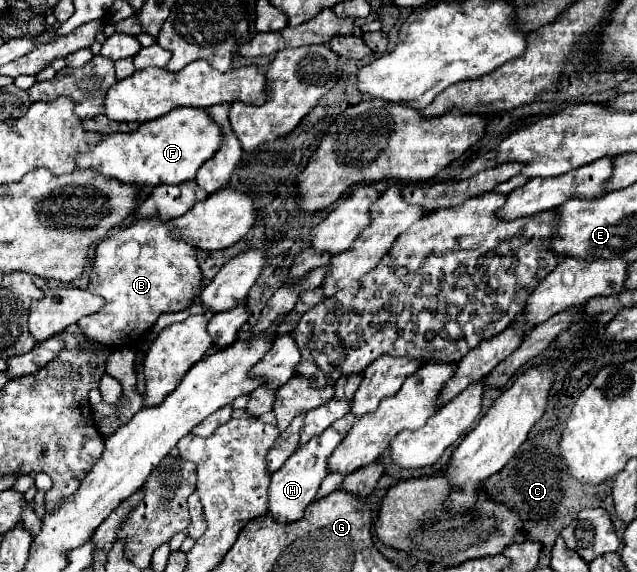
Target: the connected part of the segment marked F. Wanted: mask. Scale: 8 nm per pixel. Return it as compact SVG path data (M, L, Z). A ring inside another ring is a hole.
M176 107L176 111L168 111L168 115L162 115L160 119L142 123L136 131L112 133L96 145L80 145L76 165L78 169L94 169L126 185L180 185L194 179L196 171L214 157L220 143L222 131L206 109Z

